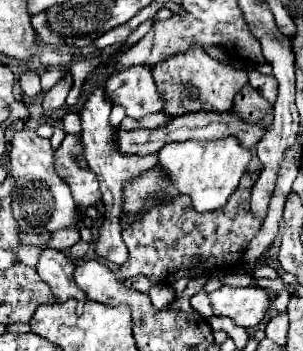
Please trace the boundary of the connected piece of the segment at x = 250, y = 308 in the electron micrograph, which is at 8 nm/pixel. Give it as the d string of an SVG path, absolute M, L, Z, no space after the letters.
M220 287L208 297L214 315L230 317L242 327L256 327L270 303L268 293L260 287Z

